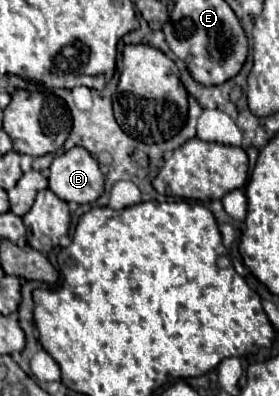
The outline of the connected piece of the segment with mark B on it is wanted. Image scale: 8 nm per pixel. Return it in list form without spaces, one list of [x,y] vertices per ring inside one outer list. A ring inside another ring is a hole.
[[[75,146],[51,162],[49,188],[65,202],[89,204],[103,194],[105,174],[95,156]]]

